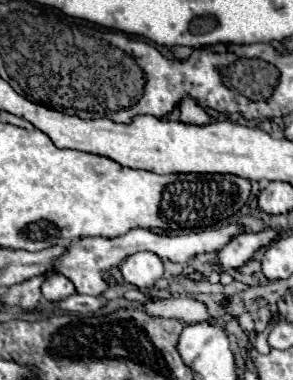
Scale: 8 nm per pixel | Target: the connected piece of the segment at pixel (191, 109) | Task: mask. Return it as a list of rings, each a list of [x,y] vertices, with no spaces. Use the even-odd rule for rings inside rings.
[[[184,98],[180,104],[180,122],[184,124],[196,124],[196,126],[204,126],[210,122],[210,116],[206,114],[206,110],[202,106],[196,104],[196,100],[192,98]]]

